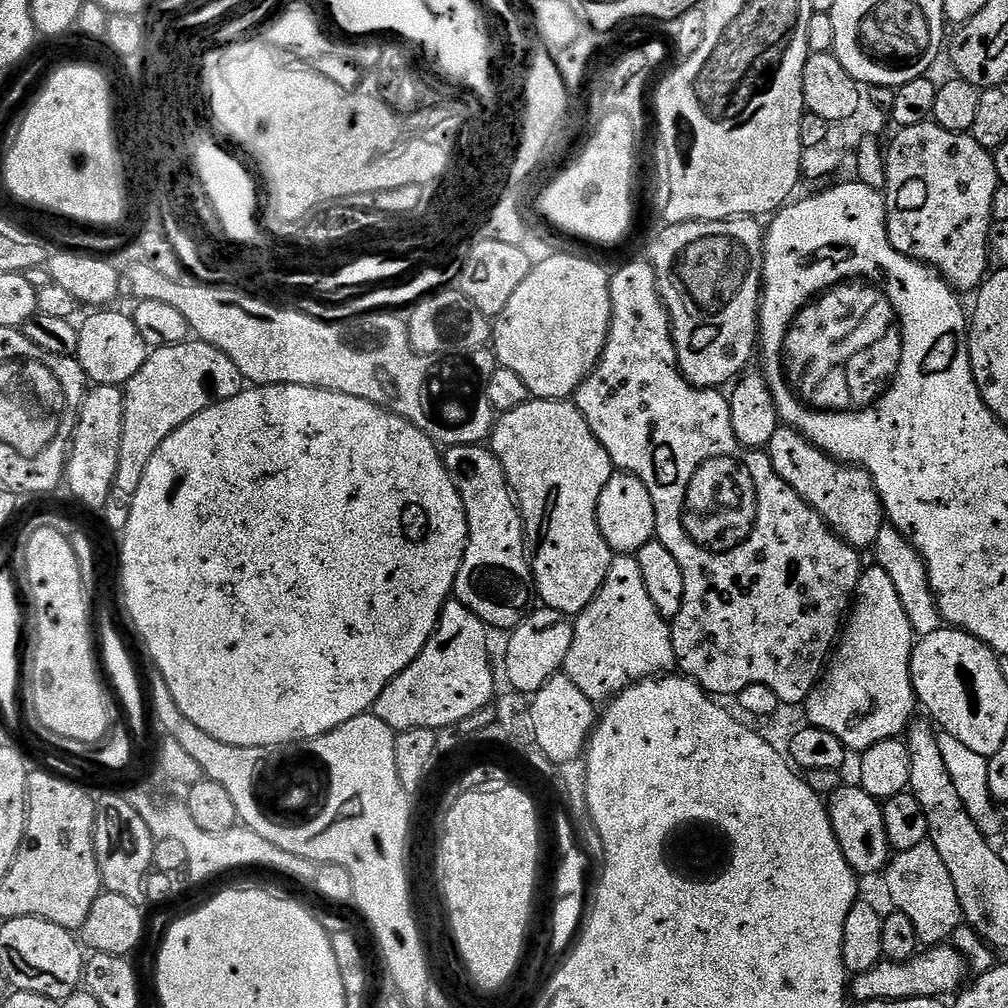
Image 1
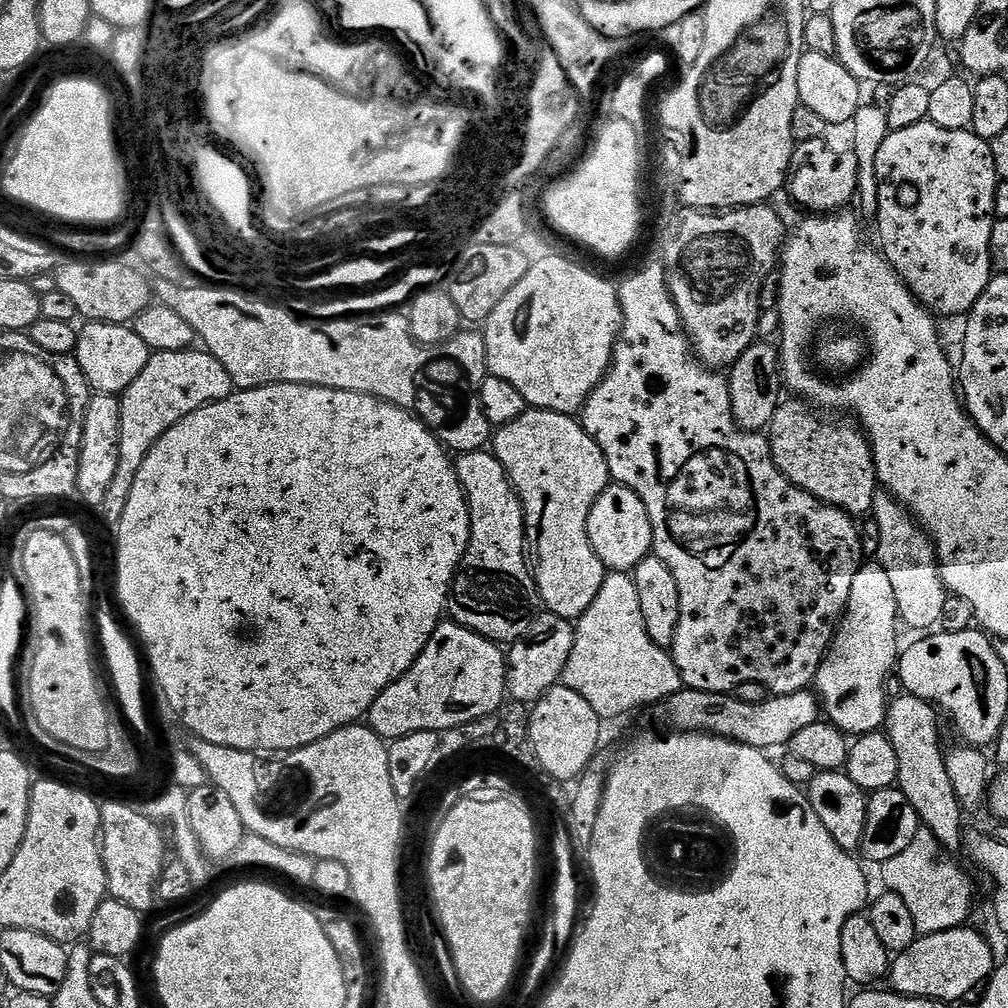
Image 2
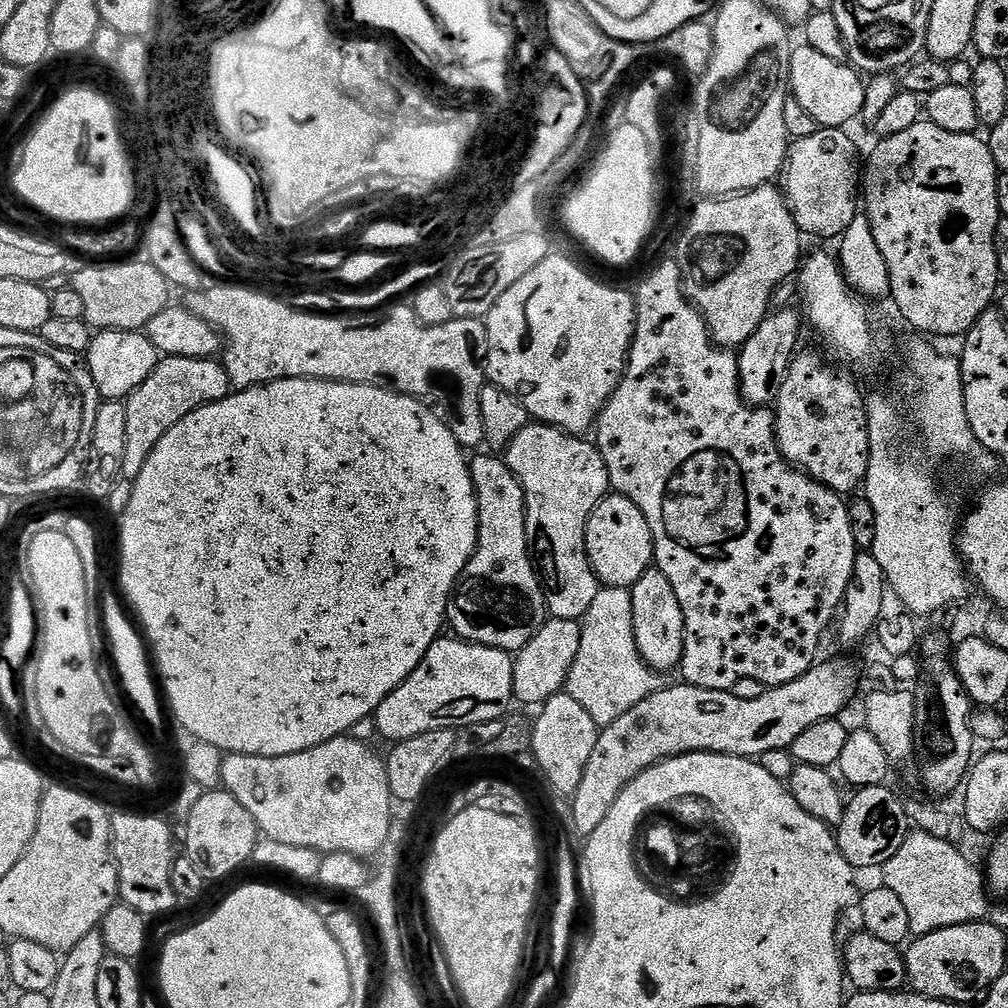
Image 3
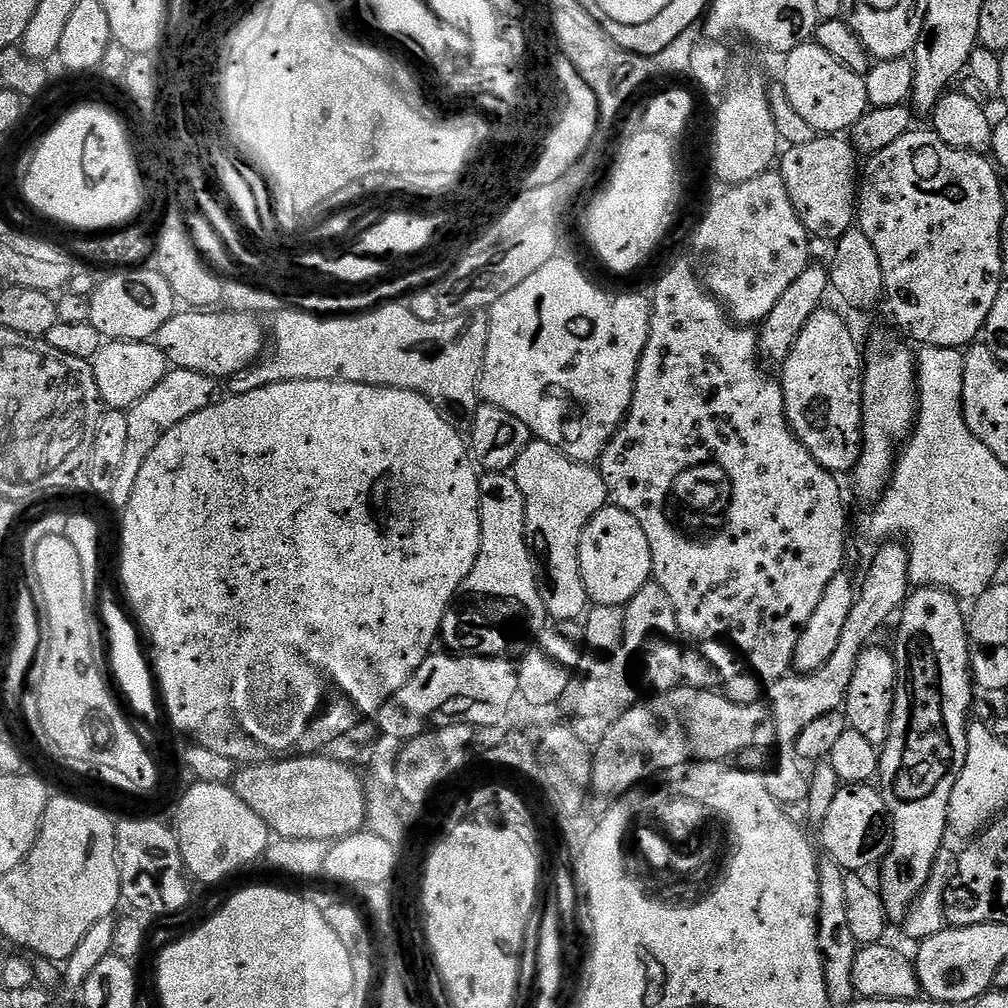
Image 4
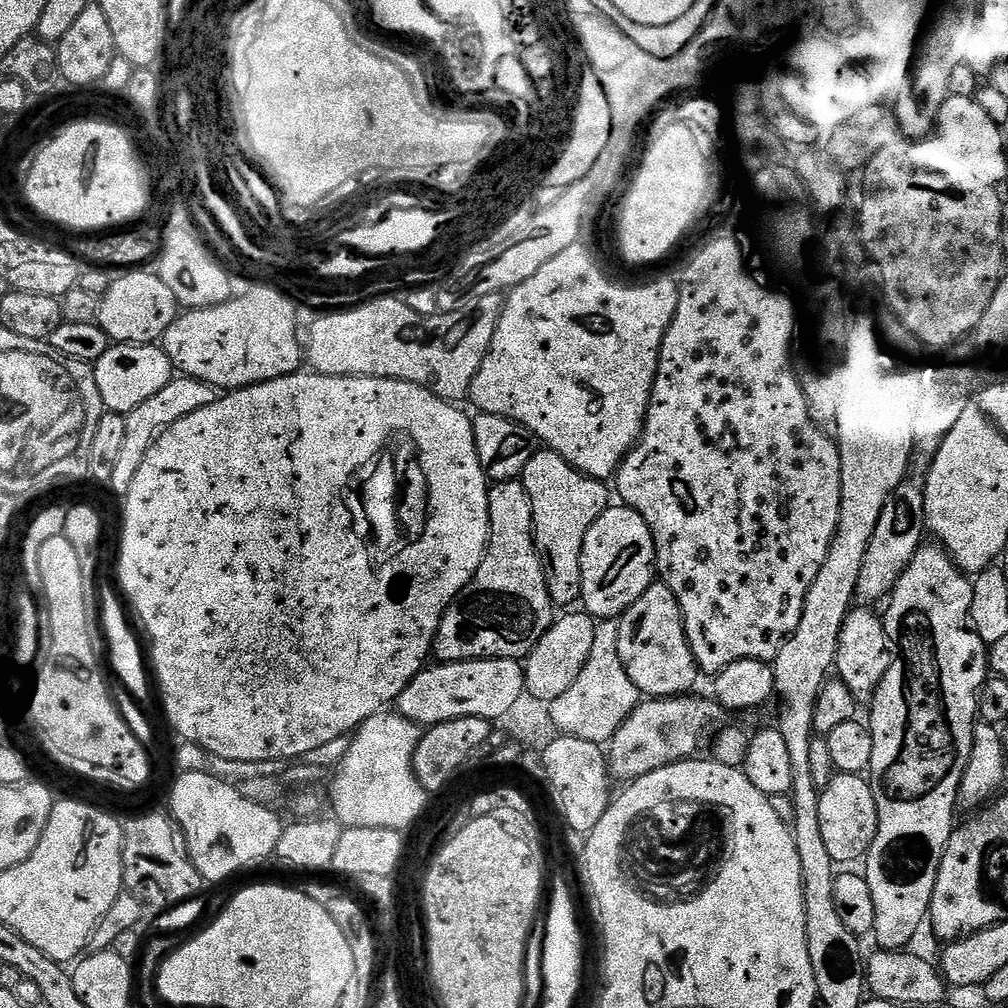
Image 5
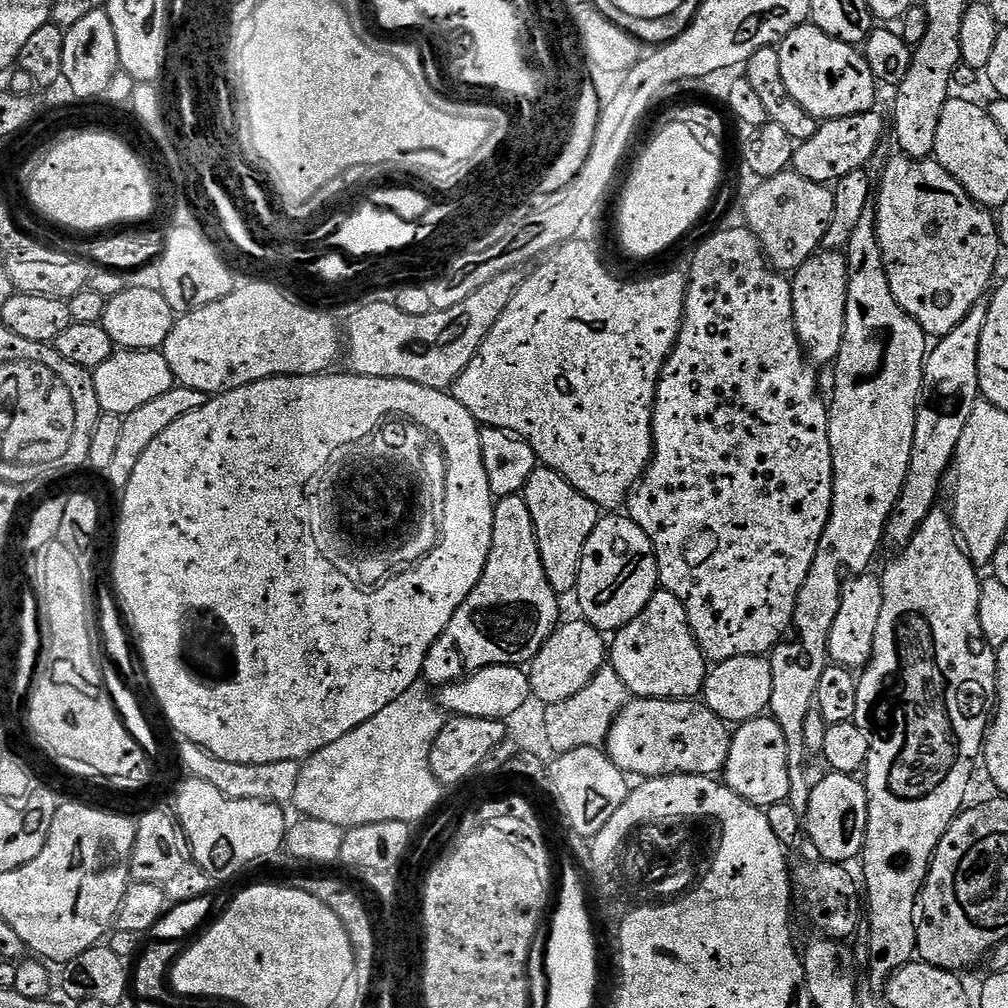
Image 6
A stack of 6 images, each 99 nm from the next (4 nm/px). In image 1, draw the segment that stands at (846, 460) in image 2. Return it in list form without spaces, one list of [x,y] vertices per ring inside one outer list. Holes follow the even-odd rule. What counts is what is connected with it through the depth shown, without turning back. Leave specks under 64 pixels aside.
[[[787,426],[774,430],[774,438],[770,438],[766,451],[778,478],[782,478],[786,486],[794,489],[819,516],[823,516],[836,535],[857,550],[871,549],[875,545],[878,534],[886,526],[886,517],[872,475],[865,468],[833,460],[796,429]]]

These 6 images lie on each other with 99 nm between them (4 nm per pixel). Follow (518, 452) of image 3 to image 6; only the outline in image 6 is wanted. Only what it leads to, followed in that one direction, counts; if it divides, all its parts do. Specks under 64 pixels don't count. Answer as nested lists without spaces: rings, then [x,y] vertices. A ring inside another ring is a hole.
[[[538,466],[530,474],[523,493],[526,506],[530,506],[530,518],[534,518],[534,534],[538,538],[538,554],[542,554],[542,570],[546,570],[546,582],[557,594],[575,593],[578,574],[582,566],[582,550],[590,542],[590,534],[602,518],[601,509],[596,507],[586,494],[578,494],[562,474]]]

